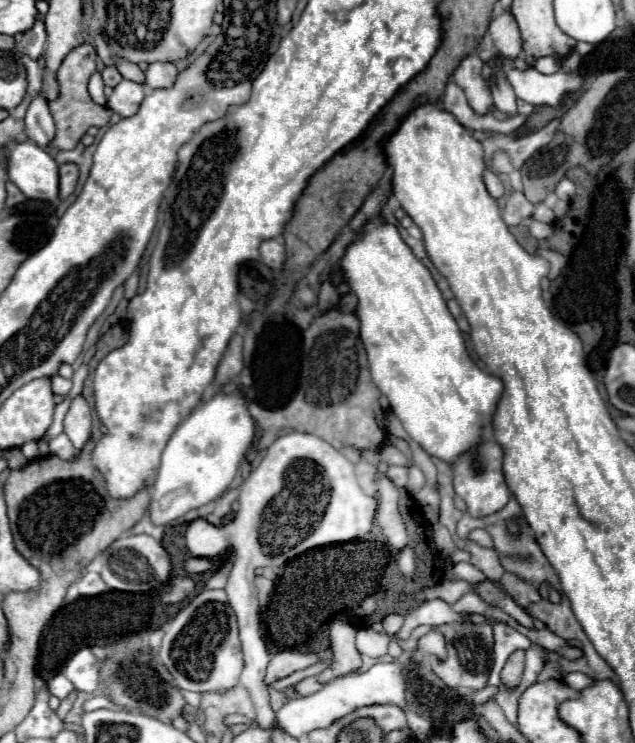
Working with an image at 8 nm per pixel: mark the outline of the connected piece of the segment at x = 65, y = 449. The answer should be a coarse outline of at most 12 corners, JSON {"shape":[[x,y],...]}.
{"shape":[[62,433],[50,439],[50,455],[60,459],[78,457],[78,451],[70,445]]}

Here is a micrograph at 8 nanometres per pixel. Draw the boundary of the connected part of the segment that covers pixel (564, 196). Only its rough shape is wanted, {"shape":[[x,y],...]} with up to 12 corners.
{"shape":[[562,179],[556,185],[556,197],[570,201],[574,195],[574,183]]}

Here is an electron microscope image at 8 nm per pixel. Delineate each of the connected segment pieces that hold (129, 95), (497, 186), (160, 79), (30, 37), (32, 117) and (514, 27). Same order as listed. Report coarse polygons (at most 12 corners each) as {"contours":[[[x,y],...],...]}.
{"contours":[[[122,79],[106,107],[120,117],[138,111],[146,87]],[[492,171],[484,173],[484,183],[494,199],[504,197],[504,185]],[[150,63],[146,87],[170,87],[178,75],[172,63]],[[44,21],[14,35],[16,51],[38,59],[46,49]],[[44,93],[26,113],[26,135],[50,151],[54,121]],[[510,11],[488,25],[494,47],[504,57],[522,53],[520,29]]]}

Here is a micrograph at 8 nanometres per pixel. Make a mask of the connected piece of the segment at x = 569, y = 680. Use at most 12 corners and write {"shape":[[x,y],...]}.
{"shape":[[580,672],[568,673],[563,683],[578,691],[593,678]]}

